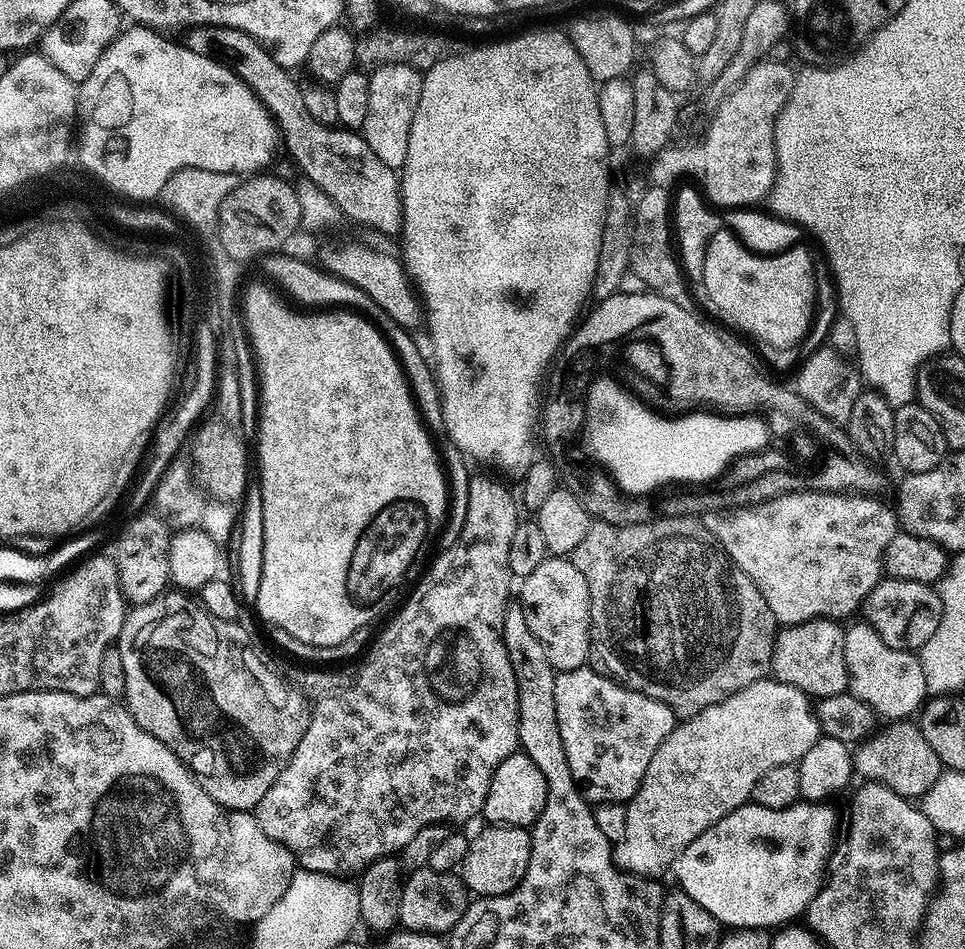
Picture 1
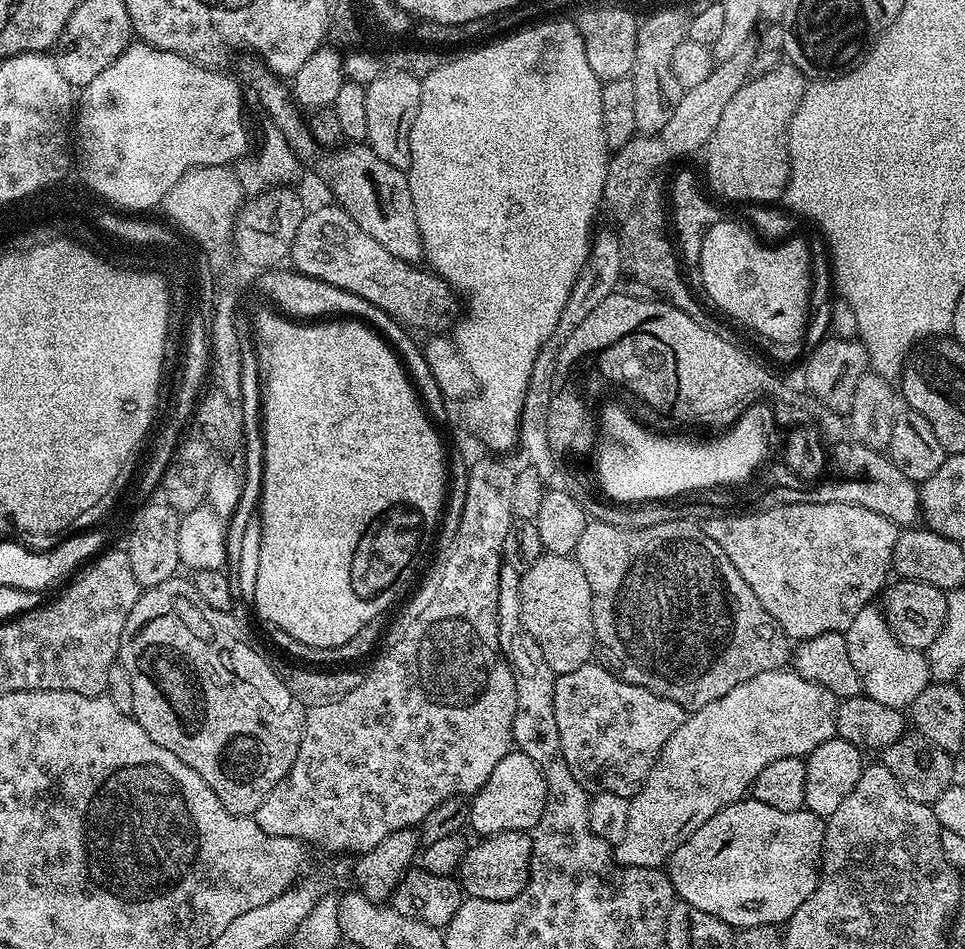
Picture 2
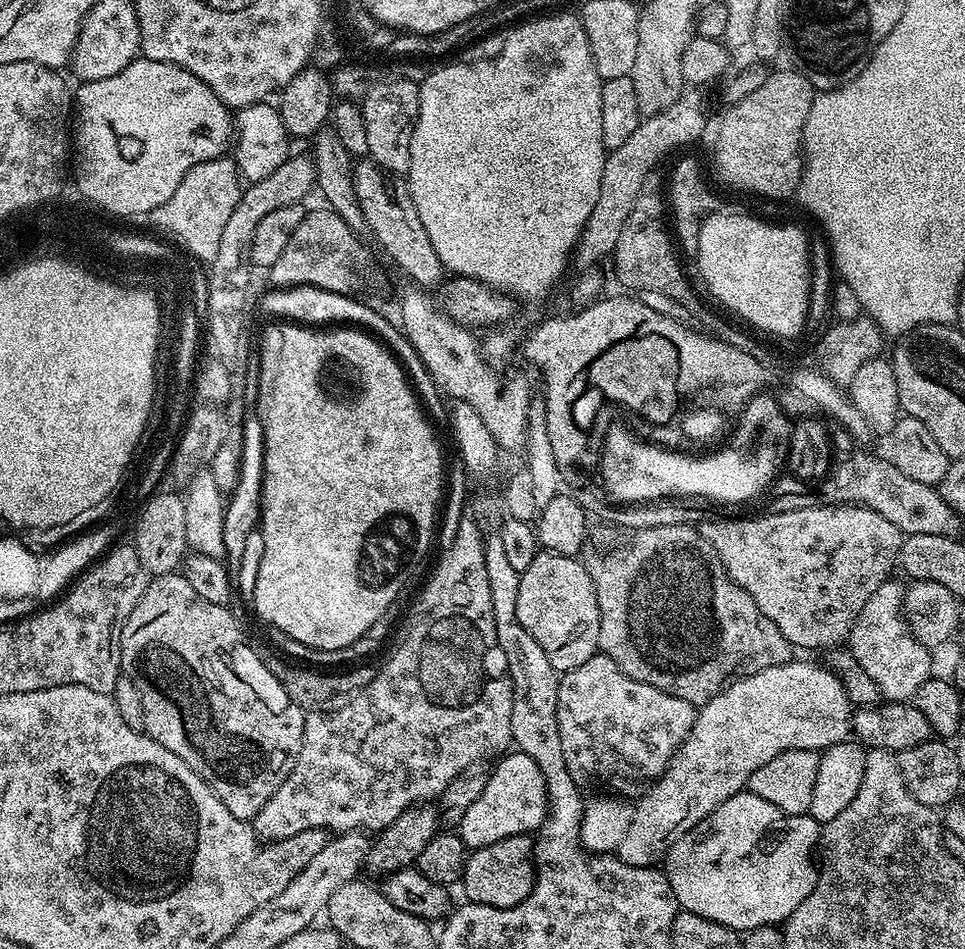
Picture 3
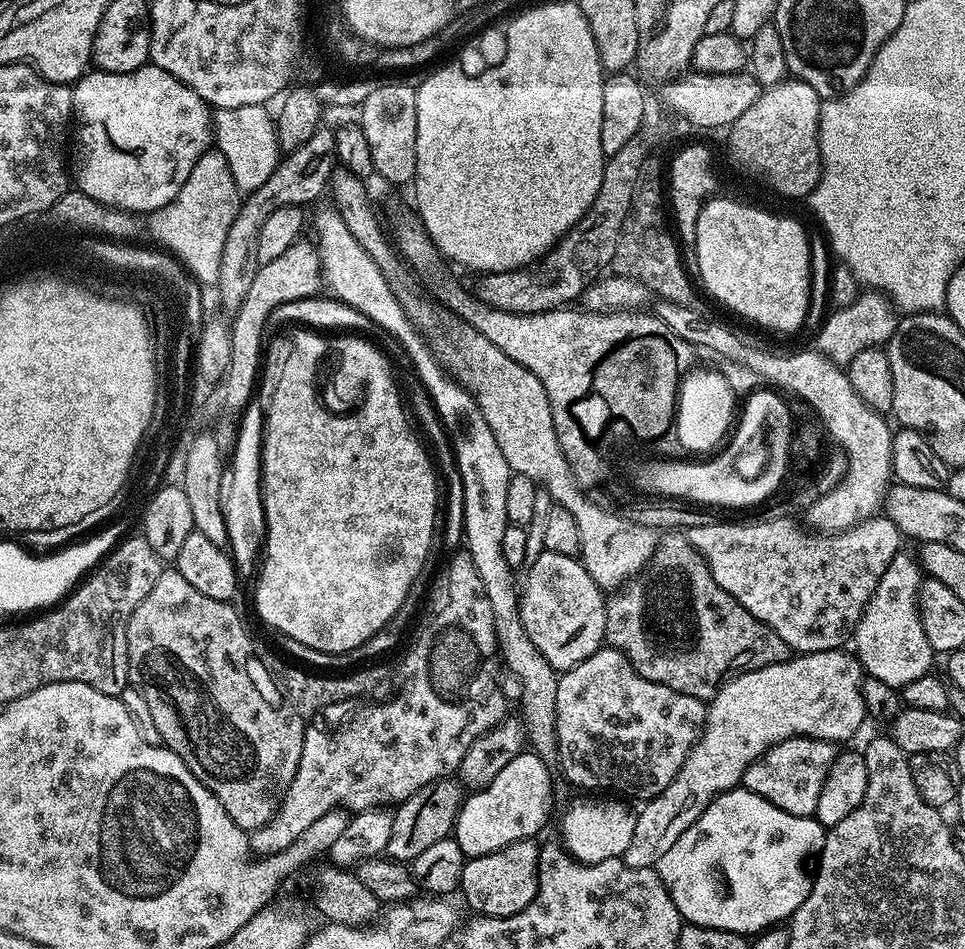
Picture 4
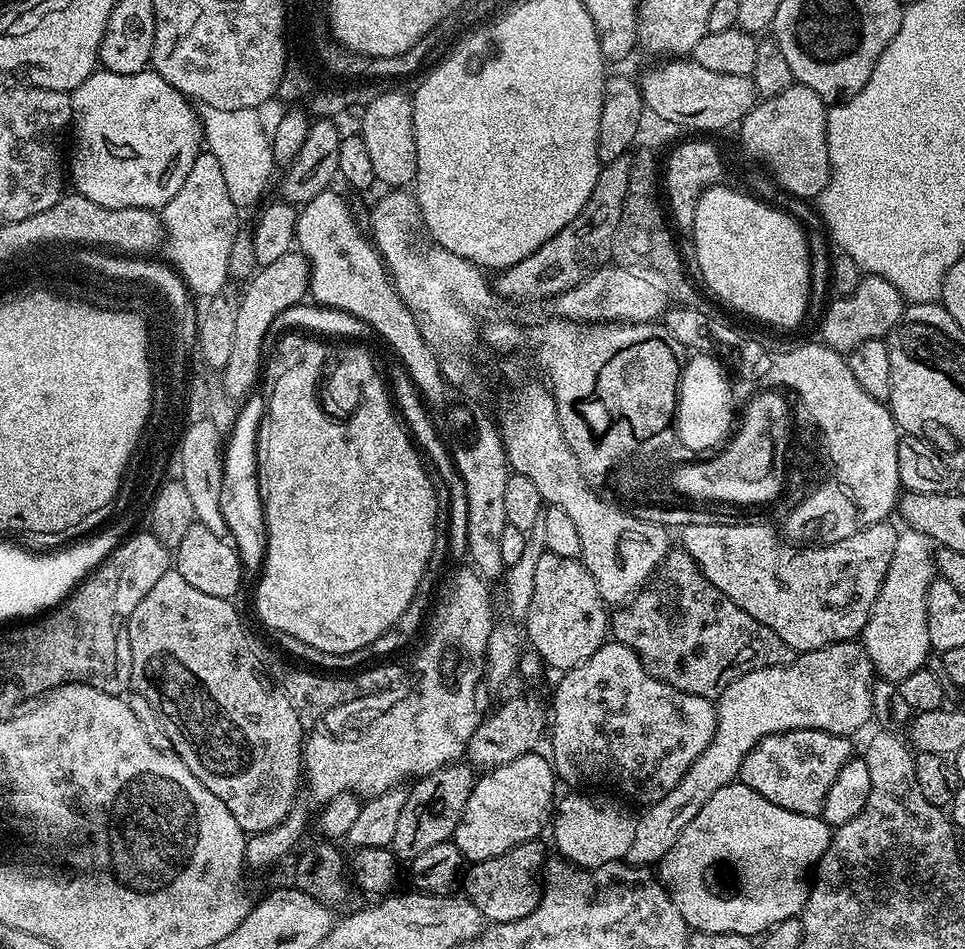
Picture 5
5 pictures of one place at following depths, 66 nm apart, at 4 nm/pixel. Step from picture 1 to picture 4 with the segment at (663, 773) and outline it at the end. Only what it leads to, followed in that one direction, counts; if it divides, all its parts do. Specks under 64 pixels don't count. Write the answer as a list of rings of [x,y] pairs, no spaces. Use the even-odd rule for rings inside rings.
[[[848,650],[796,654],[783,664],[742,672],[725,680],[707,705],[704,730],[674,782],[637,811],[634,834],[622,857],[626,866],[656,865],[714,797],[743,781],[746,770],[767,748],[795,736],[833,742],[850,739],[866,721],[861,683],[860,662]]]

